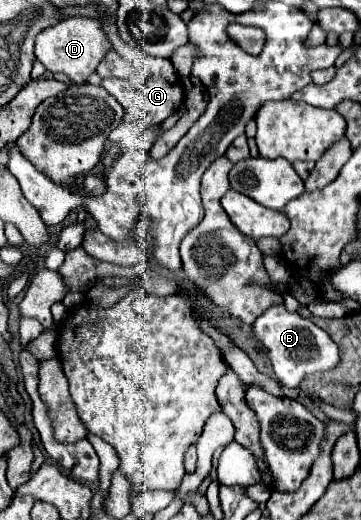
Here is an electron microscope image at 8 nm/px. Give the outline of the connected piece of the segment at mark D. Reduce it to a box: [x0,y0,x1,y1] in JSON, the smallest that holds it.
[34,17,112,83]

